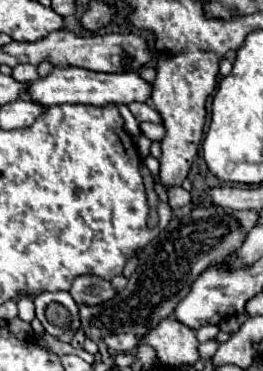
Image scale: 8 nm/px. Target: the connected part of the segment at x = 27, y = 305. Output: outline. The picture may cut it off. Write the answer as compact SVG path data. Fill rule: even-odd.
M19 297L17 299L17 307L19 307L19 317L27 323L31 323L35 319L35 305L29 297Z

